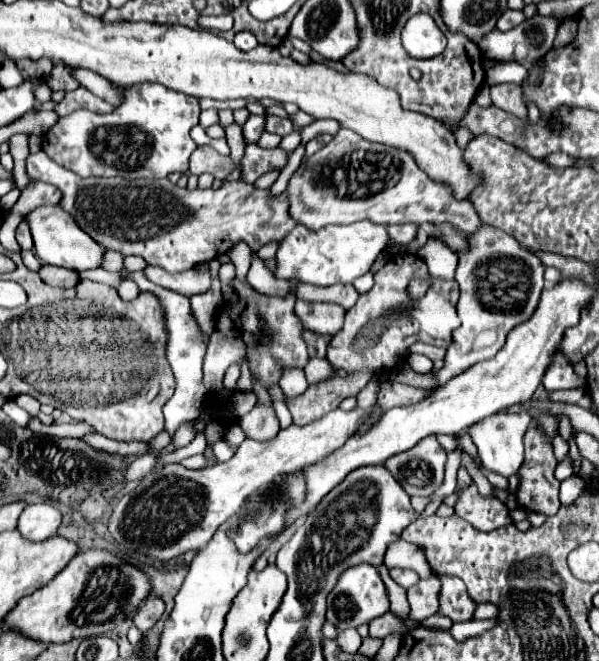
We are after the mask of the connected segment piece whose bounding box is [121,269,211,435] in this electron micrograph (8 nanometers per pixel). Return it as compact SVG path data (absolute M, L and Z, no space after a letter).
M121 271L121 281L123 279L131 279L137 283L139 291L149 291L153 295L157 295L161 307L163 307L163 315L165 315L165 327L167 327L167 361L175 373L175 381L177 381L177 389L175 389L175 395L165 403L163 407L163 415L165 415L165 429L173 435L175 429L185 423L185 421L193 421L193 419L199 419L201 411L209 405L209 399L211 399L211 393L203 387L203 371L201 371L201 365L203 365L203 357L205 357L205 349L207 349L207 339L205 335L201 333L201 329L197 327L195 319L191 317L191 303L187 297L181 297L179 293L173 293L171 289L165 289L165 287L157 287L153 285L143 271L135 271L135 273L129 273L129 271Z

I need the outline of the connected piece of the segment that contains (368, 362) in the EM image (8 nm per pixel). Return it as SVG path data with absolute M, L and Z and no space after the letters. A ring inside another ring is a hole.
M403 253L389 257L391 261L375 275L375 285L369 293L361 295L357 305L347 311L345 327L333 337L327 349L327 361L335 369L345 369L349 375L345 379L331 379L325 383L311 385L303 395L287 399L287 407L297 425L321 419L325 413L339 407L345 397L357 395L371 373L381 369L395 369L405 355L405 349L415 341L425 341L435 347L447 349L453 341L453 331L459 327L459 317L455 311L459 299L459 285L455 281L437 281L427 273L427 265L419 255ZM413 279L429 279L431 287L425 297L413 301L407 287Z

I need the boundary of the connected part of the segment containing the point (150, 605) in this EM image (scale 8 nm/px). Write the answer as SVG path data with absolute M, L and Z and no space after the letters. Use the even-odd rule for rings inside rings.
M149 597L145 601L145 605L133 617L133 623L135 623L135 627L139 627L145 633L157 623L157 619L161 619L163 611L165 611L165 603L159 597Z

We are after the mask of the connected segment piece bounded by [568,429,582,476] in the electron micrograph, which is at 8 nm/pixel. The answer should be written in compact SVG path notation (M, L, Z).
M573 429L573 439L571 439L571 443L569 444L569 454L573 459L573 475L577 476L580 470L582 457L578 451L577 445L575 443L575 435L577 434L576 430Z

